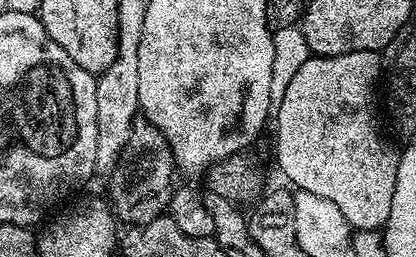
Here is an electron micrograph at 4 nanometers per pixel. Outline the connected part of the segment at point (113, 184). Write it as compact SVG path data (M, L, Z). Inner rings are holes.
M140 118L133 123L130 140L132 145L126 154L116 157L115 165L110 172L112 177L108 180L108 194L106 193L107 203L115 219L121 225L124 223L124 226L145 224L165 215L170 204L168 164L170 168L173 163L172 151L168 149L163 134L147 120Z

